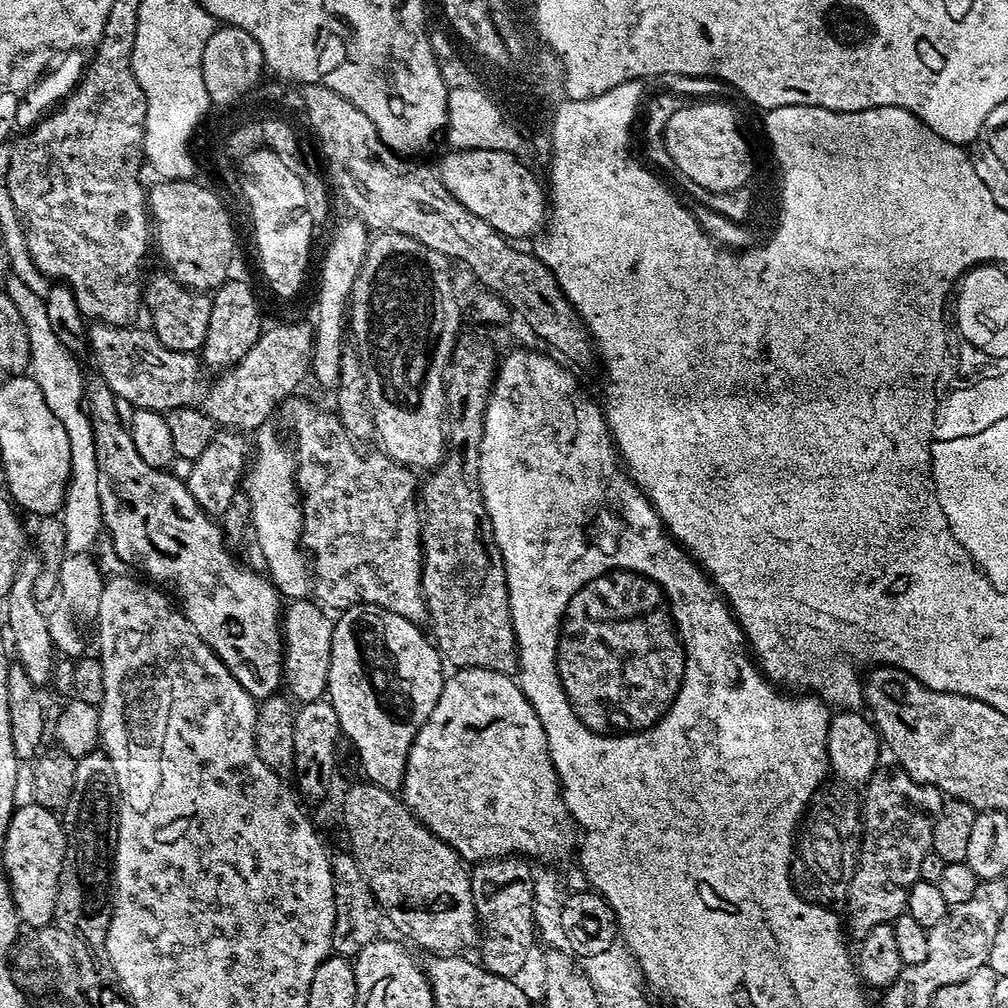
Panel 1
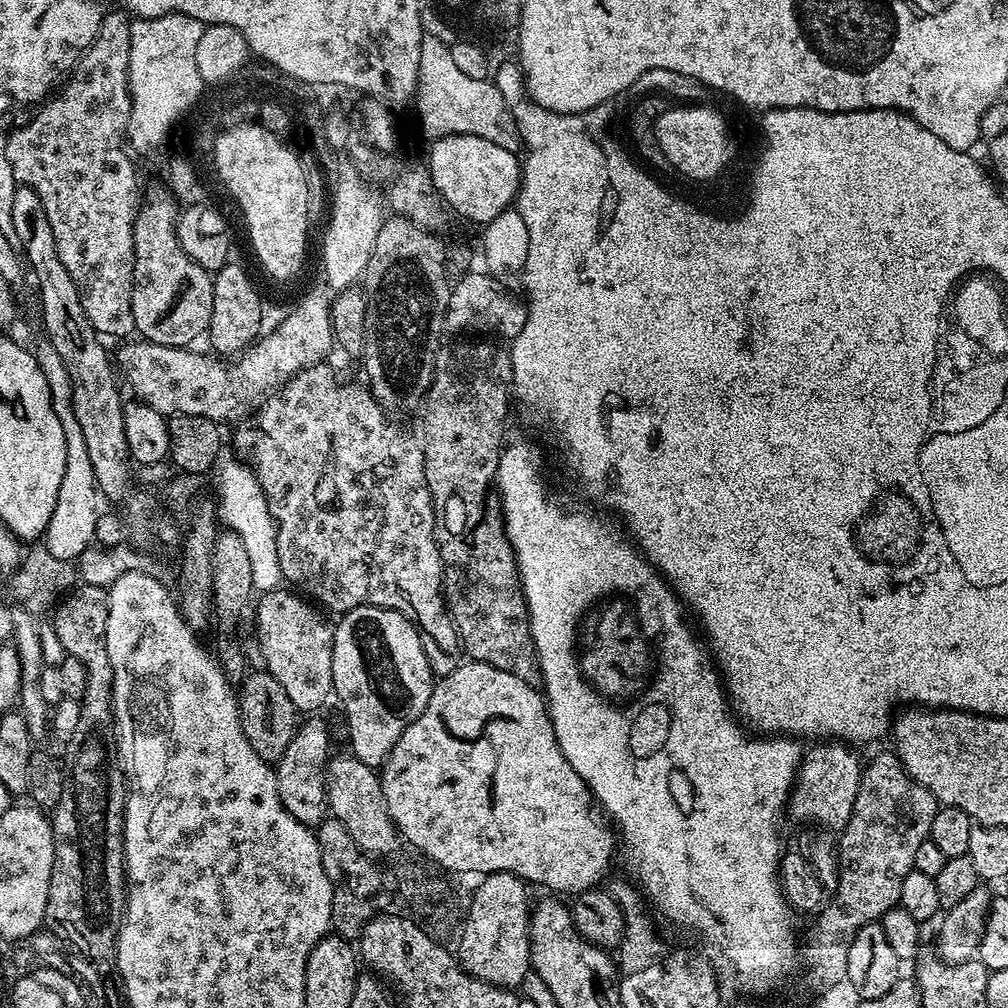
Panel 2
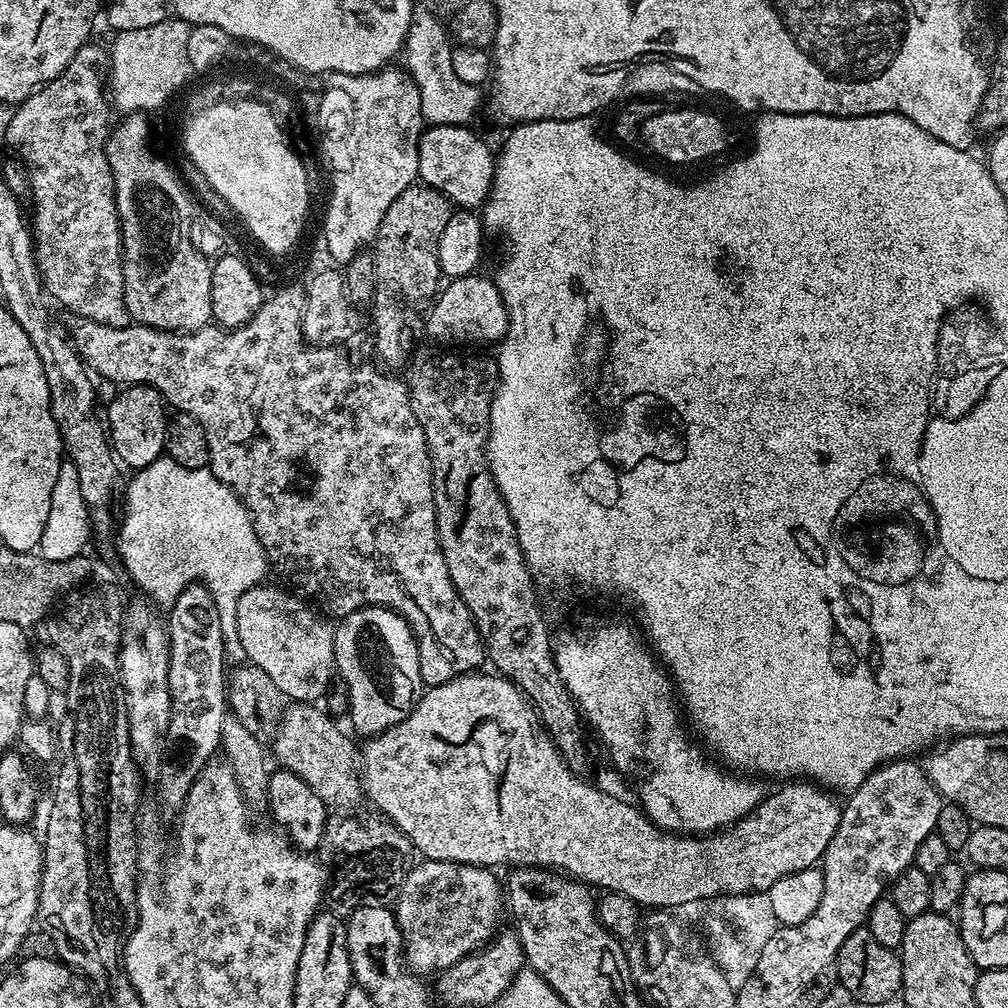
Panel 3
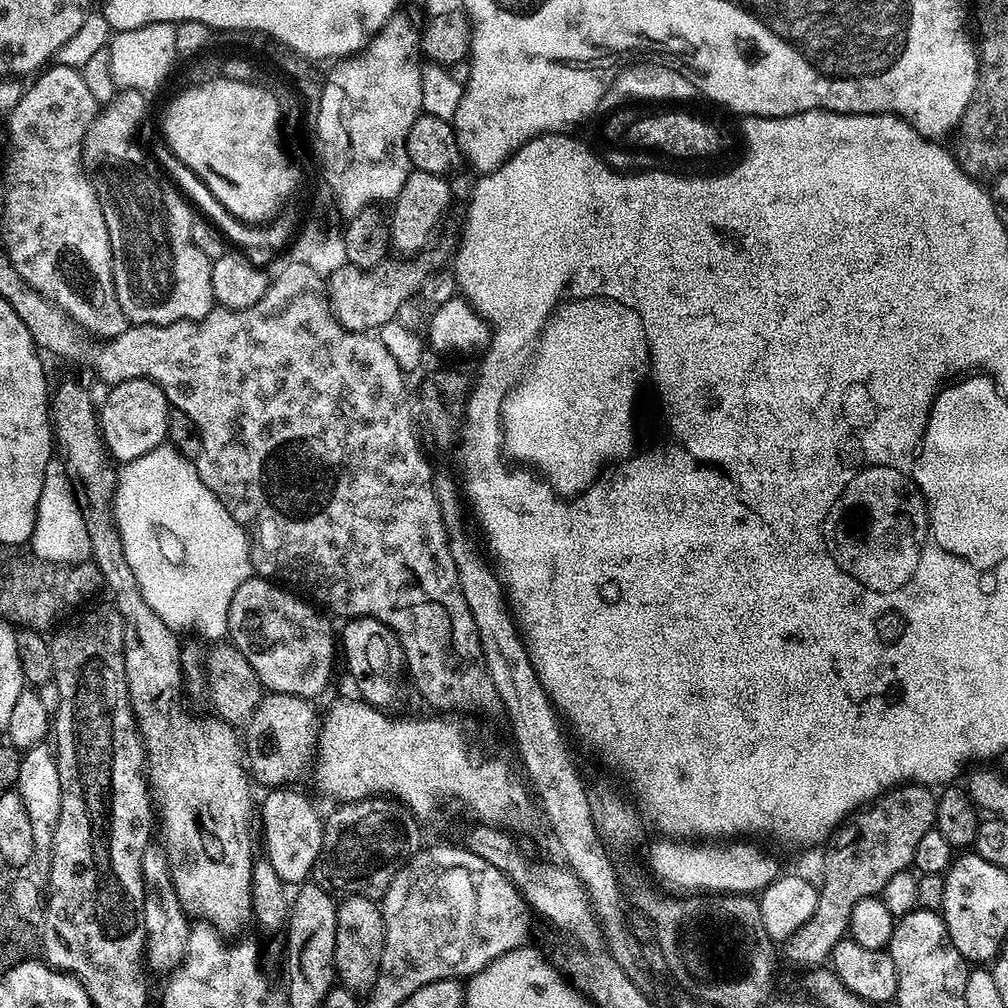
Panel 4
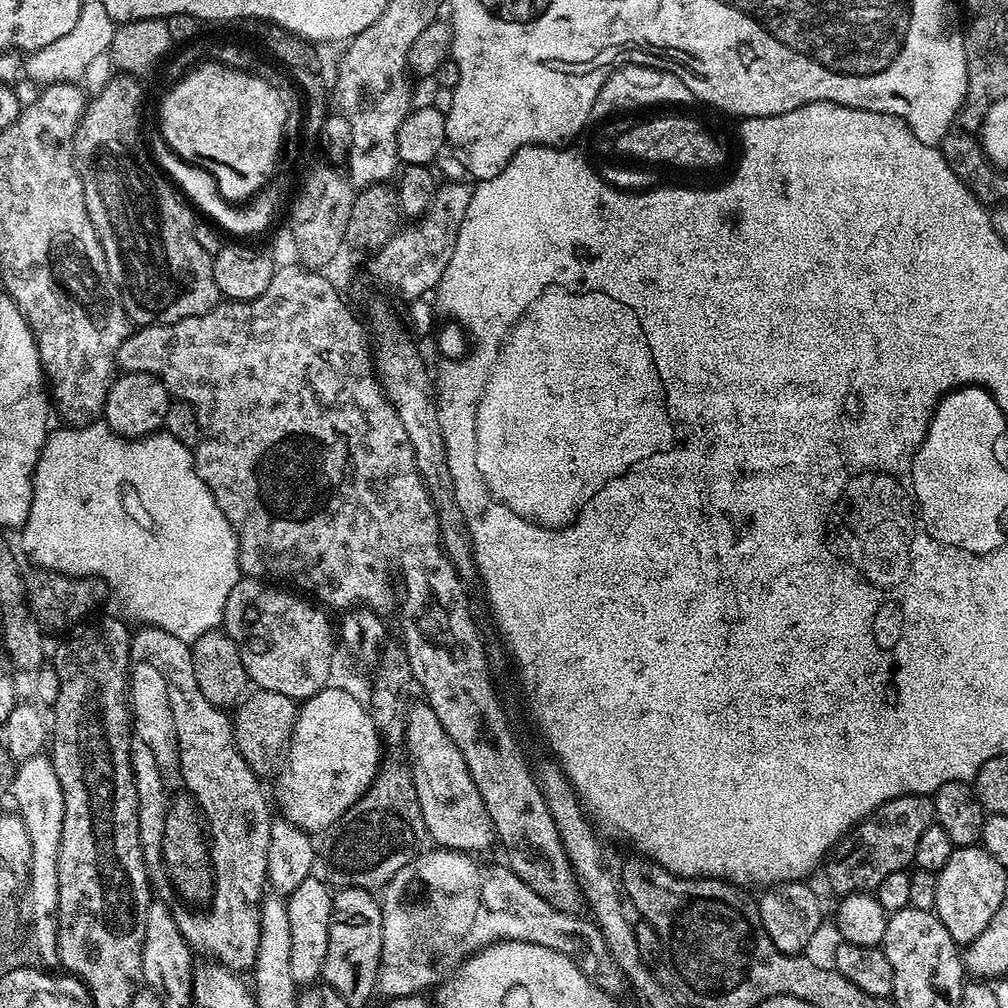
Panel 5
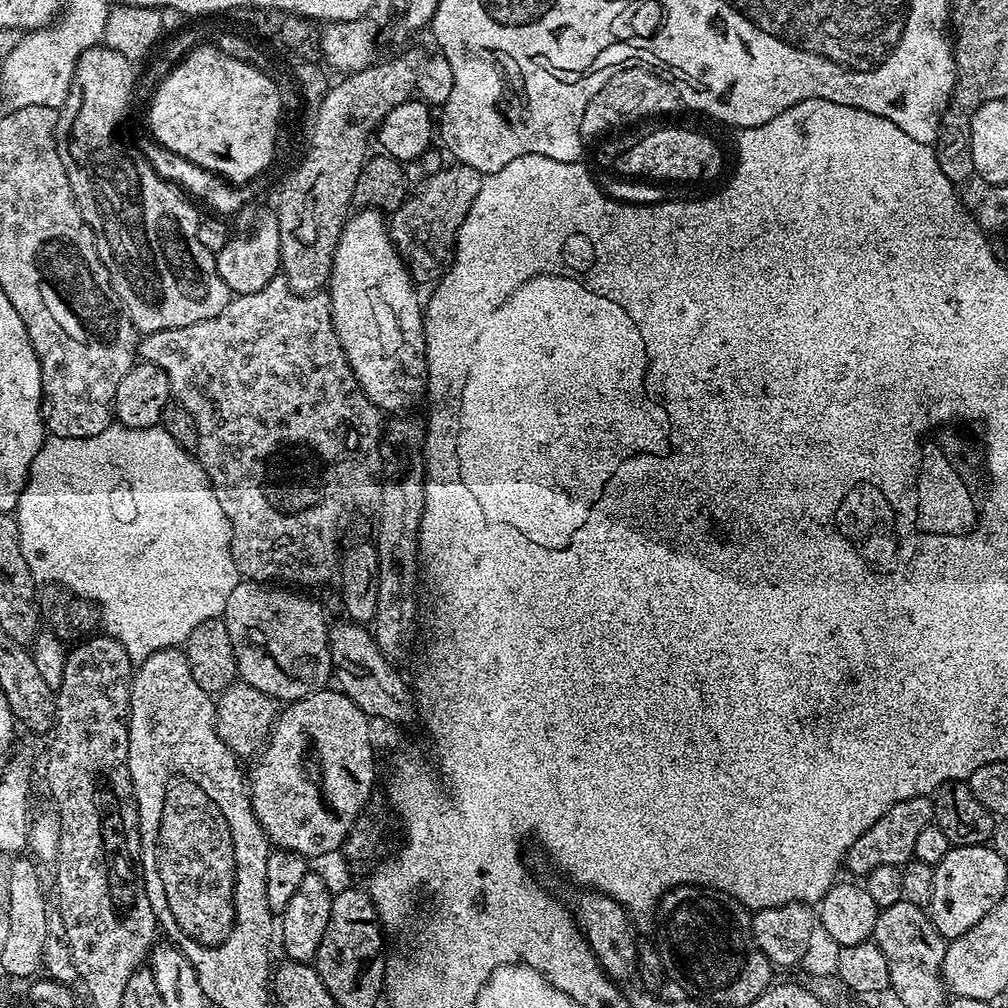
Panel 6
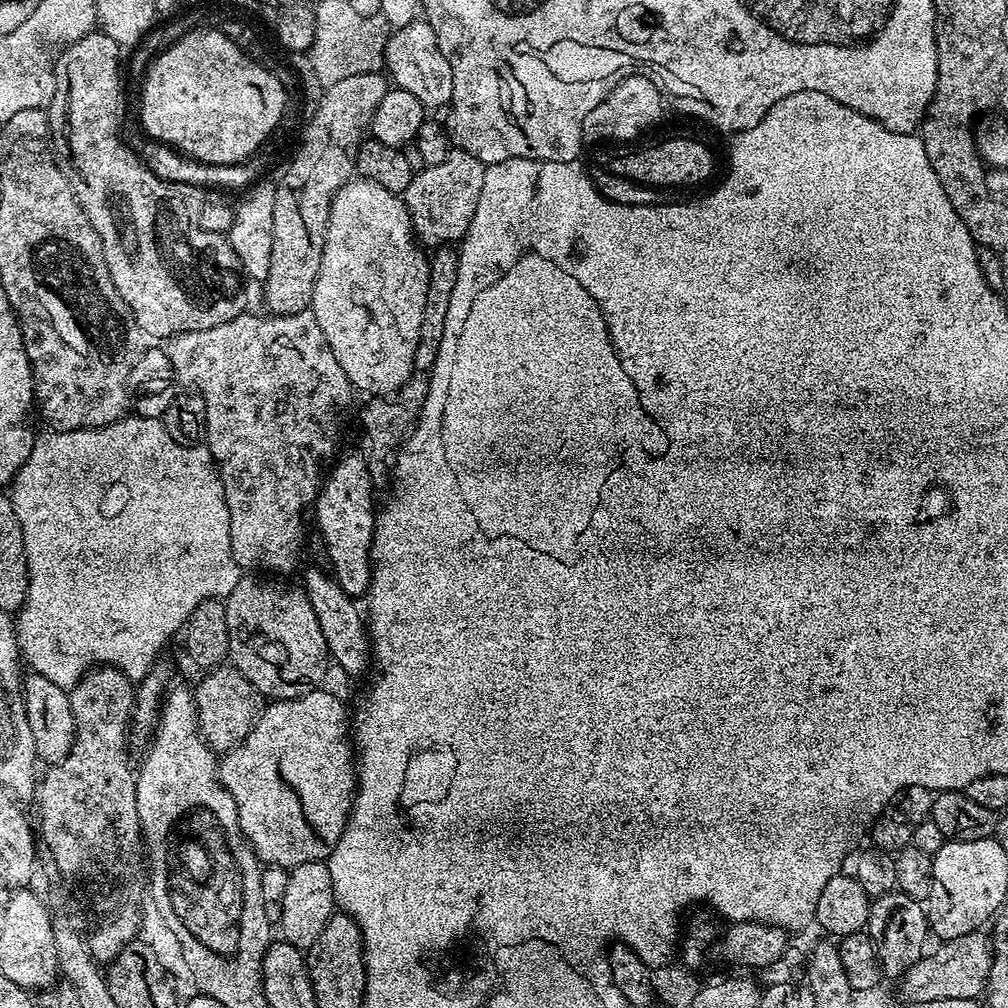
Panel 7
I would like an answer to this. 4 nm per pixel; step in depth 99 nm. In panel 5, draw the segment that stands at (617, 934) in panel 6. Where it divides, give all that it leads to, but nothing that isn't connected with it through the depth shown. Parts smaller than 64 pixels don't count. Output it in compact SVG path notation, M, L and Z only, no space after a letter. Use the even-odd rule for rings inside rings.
M398 622L398 636L402 641L402 647L410 658L410 670L413 681L424 691L423 699L434 710L438 722L450 734L450 738L460 747L460 753L466 758L466 766L474 778L474 786L480 788L482 802L486 802L486 810L496 827L499 847L504 847L508 855L506 864L512 872L518 876L530 888L536 891L542 898L558 911L579 913L582 908L582 889L576 872L572 869L570 858L560 842L560 835L554 826L554 818L546 806L546 798L540 792L537 777L528 769L524 761L524 752L512 733L512 724L500 705L500 696L492 685L492 676L488 673L488 656L484 653L482 632L479 627L470 628L470 646L464 646L464 658L458 658L458 668L434 668L442 660L442 656L432 652L428 646L422 646L422 638L418 632L406 634L406 622Z

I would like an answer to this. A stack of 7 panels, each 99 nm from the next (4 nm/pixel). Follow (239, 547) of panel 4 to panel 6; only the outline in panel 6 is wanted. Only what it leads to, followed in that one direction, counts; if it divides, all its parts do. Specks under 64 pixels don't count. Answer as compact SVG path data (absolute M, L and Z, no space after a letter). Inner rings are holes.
M113 422L106 430L102 430L102 434L94 434L90 438L49 435L30 466L28 481L24 483L24 493L16 503L14 515L18 522L22 558L26 558L26 566L30 566L32 577L38 582L53 580L56 583L53 585L63 586L73 596L78 596L85 602L93 600L100 607L103 631L122 642L122 646L128 649L128 657L134 662L150 658L150 654L163 648L183 645L194 626L223 617L226 598L230 598L230 590L234 590L234 586L242 579L232 557L232 527L228 525L228 519L214 494L208 475L204 473L204 468L195 455L189 449L178 446L178 442L174 442L174 438L170 438L170 434L162 426L127 428L124 424Z

